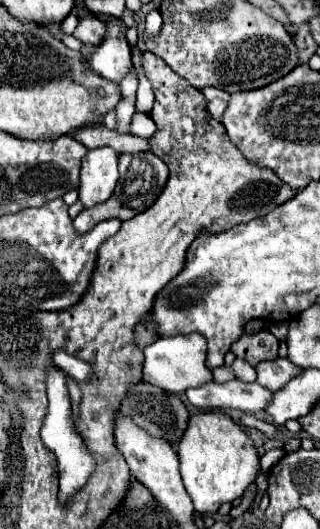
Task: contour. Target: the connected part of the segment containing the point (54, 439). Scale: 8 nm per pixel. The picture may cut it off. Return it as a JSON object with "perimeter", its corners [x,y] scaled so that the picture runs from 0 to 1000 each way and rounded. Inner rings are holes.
{"perimeter":[[[156,699],[144,715],[144,737],[150,737],[150,779],[138,786],[138,802],[125,813],[131,836],[144,847],[156,847],[175,866],[181,866],[181,888],[188,888],[188,945],[206,949],[219,945],[269,911],[275,900],[294,892],[294,862],[275,854],[263,843],[263,832],[238,817],[238,805],[225,798],[225,771],[219,771],[219,749],[213,733],[200,722],[200,703],[194,699]]]}

